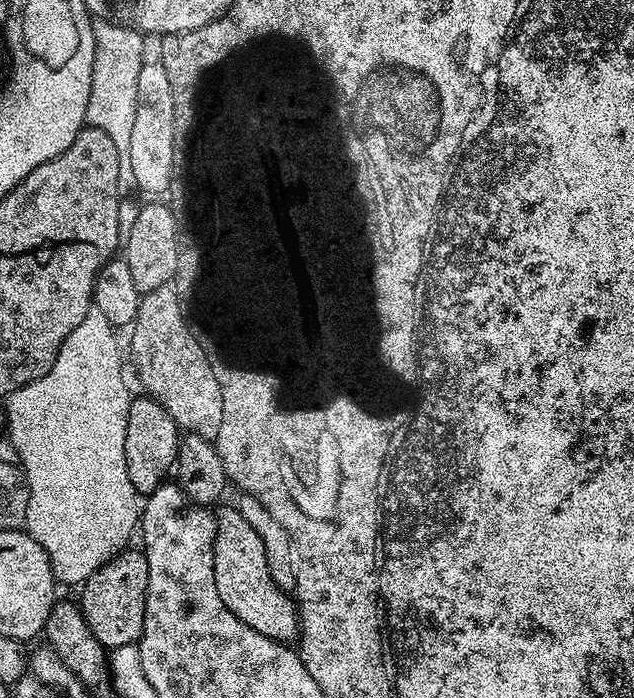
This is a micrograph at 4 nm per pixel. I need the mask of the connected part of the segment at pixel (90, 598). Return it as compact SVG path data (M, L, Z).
M123 550L97 569L82 585L84 593L78 597L94 638L105 648L127 648L135 644L144 634L144 615L146 614L146 590L148 589L148 567L143 551Z

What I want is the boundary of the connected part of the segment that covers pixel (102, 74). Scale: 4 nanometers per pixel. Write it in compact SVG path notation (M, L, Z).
M100 19L93 23L96 49L94 74L90 78L90 102L86 102L86 124L89 128L102 130L102 134L114 142L117 151L124 154L130 146L130 133L134 127L138 74L142 63L142 57L139 56L142 36L135 28L121 24Z

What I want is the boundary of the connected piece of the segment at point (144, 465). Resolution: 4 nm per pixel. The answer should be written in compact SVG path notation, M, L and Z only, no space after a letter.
M140 394L130 402L130 414L126 418L126 470L130 474L130 482L134 482L139 492L152 492L169 479L181 439L181 429L176 427L174 418L170 418L158 401L147 394Z

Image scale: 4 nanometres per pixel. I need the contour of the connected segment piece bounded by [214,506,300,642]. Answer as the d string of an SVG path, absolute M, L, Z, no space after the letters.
M228 506L215 513L216 533L214 534L214 586L218 586L218 598L222 598L222 606L234 614L250 630L258 630L258 634L266 634L266 638L281 642L292 642L300 631L300 617L295 599L285 589L279 588L270 578L270 566L266 566L266 546L262 546L262 538L258 538L254 526L242 518L235 506Z

